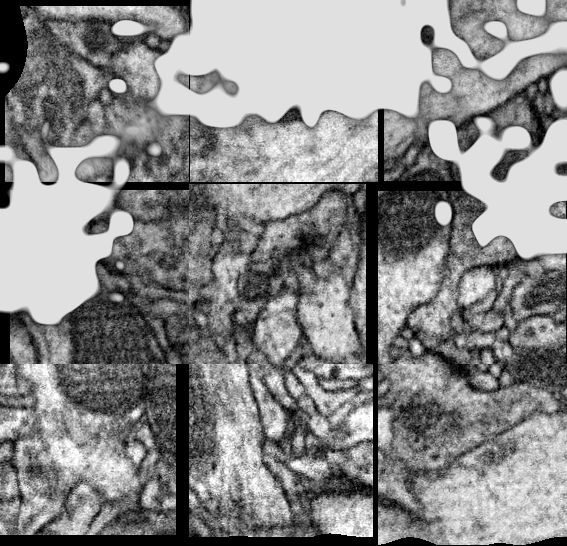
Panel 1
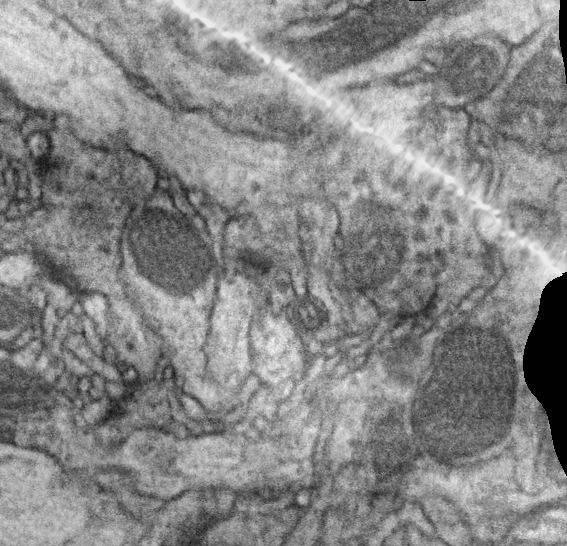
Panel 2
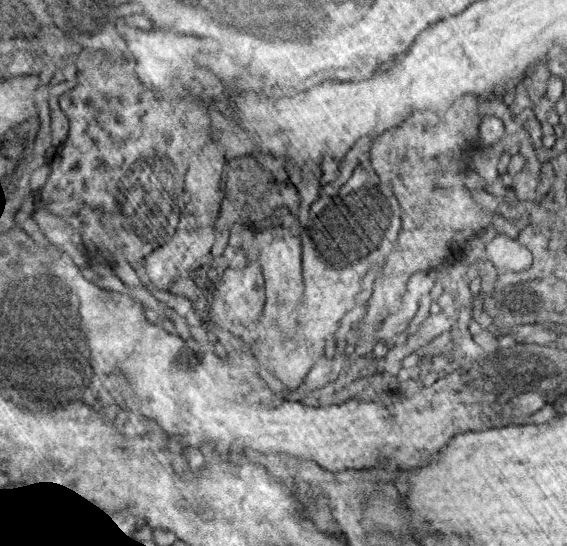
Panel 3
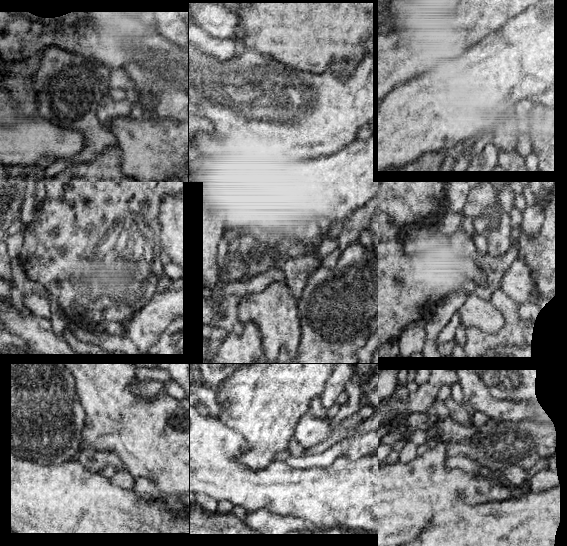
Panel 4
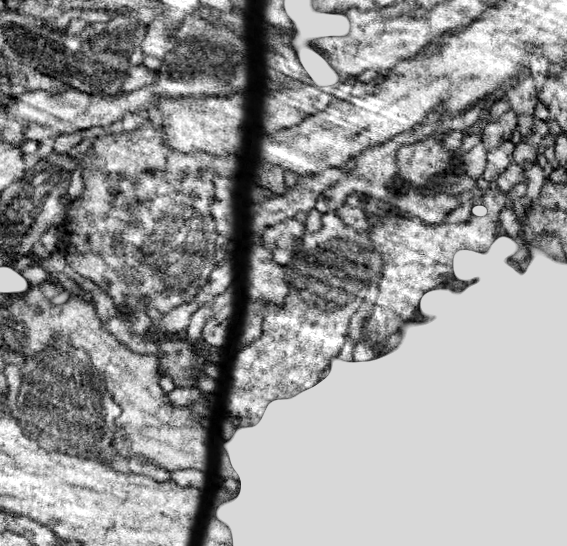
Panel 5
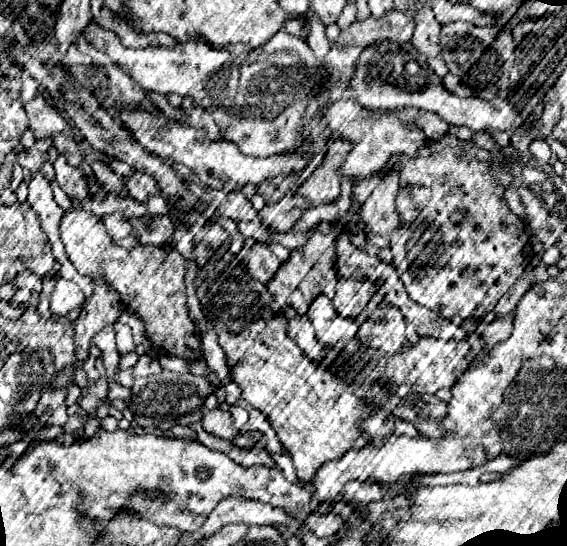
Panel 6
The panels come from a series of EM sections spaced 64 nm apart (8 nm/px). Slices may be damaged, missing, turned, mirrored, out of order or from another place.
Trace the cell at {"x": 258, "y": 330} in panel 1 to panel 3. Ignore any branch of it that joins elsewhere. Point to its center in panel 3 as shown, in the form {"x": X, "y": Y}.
{"x": 235, "y": 307}

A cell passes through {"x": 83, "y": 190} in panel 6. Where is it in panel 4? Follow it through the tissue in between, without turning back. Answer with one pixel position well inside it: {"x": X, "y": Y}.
{"x": 485, "y": 196}

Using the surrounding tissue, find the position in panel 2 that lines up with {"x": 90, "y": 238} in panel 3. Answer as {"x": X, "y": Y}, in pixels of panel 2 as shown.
{"x": 428, "y": 288}

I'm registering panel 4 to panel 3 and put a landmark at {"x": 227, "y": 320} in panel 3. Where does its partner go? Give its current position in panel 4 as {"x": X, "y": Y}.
{"x": 212, "y": 382}

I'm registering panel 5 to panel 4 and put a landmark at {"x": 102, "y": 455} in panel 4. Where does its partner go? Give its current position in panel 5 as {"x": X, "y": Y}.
{"x": 141, "y": 451}

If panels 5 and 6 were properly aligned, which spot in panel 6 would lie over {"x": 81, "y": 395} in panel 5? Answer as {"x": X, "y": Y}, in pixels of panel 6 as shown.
{"x": 521, "y": 402}

